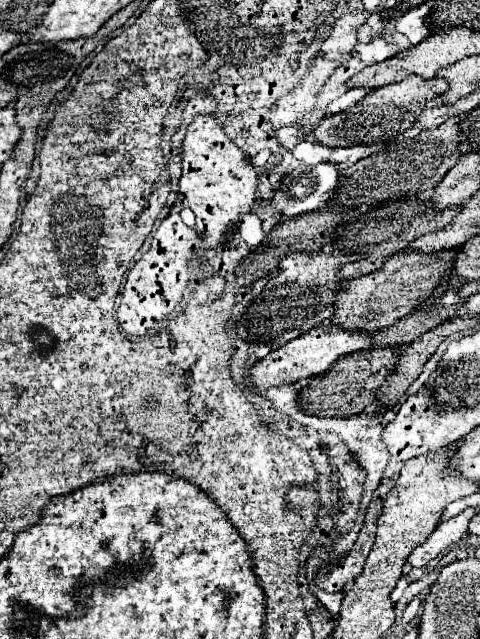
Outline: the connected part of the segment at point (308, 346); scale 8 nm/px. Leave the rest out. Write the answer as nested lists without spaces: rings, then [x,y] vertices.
[[[316,327],[292,341],[288,341],[284,347],[270,351],[264,359],[260,359],[258,363],[254,363],[254,367],[250,367],[248,379],[254,387],[282,387],[282,385],[292,385],[298,379],[304,377],[312,377],[312,375],[320,375],[326,369],[330,369],[330,365],[338,359],[344,357],[352,351],[358,349],[368,349],[372,345],[370,335],[362,333],[362,331],[344,331],[338,327]]]

